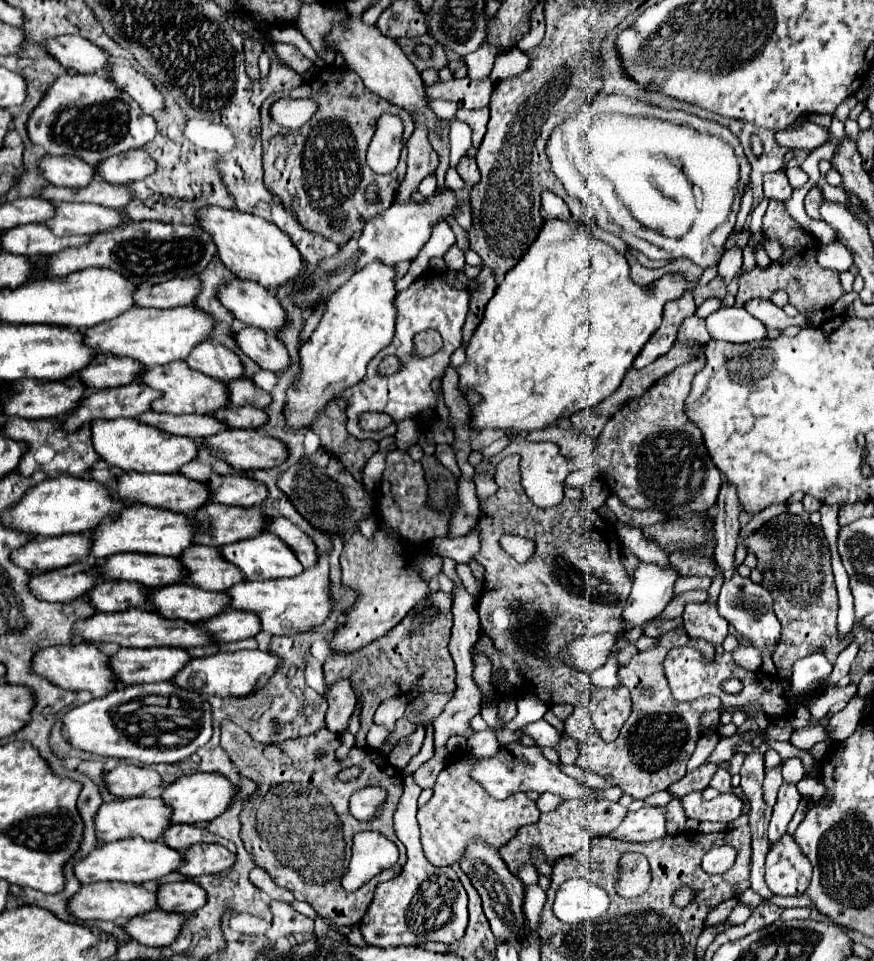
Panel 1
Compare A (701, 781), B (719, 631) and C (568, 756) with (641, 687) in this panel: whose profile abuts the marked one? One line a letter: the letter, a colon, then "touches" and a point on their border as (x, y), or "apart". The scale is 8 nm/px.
A: touches (677, 780)
B: touches (697, 638)
C: touches (577, 741)

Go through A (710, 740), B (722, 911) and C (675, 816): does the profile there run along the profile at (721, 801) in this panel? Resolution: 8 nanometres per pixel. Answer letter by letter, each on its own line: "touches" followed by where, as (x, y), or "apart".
A: apart
B: apart
C: touches (683, 808)

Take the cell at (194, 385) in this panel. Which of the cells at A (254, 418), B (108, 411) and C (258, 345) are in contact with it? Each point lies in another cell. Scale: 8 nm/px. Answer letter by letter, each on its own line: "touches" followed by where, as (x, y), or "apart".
A: touches (222, 409)
B: touches (153, 389)
C: apart

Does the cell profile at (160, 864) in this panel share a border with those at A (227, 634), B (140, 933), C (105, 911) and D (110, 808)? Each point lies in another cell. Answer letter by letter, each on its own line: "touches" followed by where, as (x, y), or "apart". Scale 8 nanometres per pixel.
A: apart
B: apart
C: touches (113, 880)
D: touches (133, 837)

